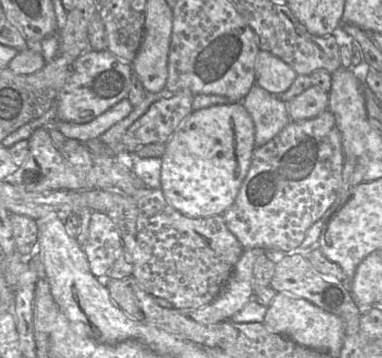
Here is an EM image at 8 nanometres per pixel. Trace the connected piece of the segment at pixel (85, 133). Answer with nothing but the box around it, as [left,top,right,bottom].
[51,97,133,143]

